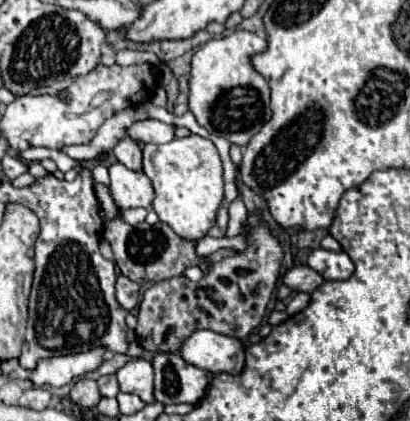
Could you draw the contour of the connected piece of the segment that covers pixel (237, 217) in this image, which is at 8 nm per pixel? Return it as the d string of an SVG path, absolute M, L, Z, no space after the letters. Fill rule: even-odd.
M240 194L237 199L227 204L229 212L229 222L226 231L227 237L233 237L242 234L248 230L246 227L247 210L244 205L242 195Z

